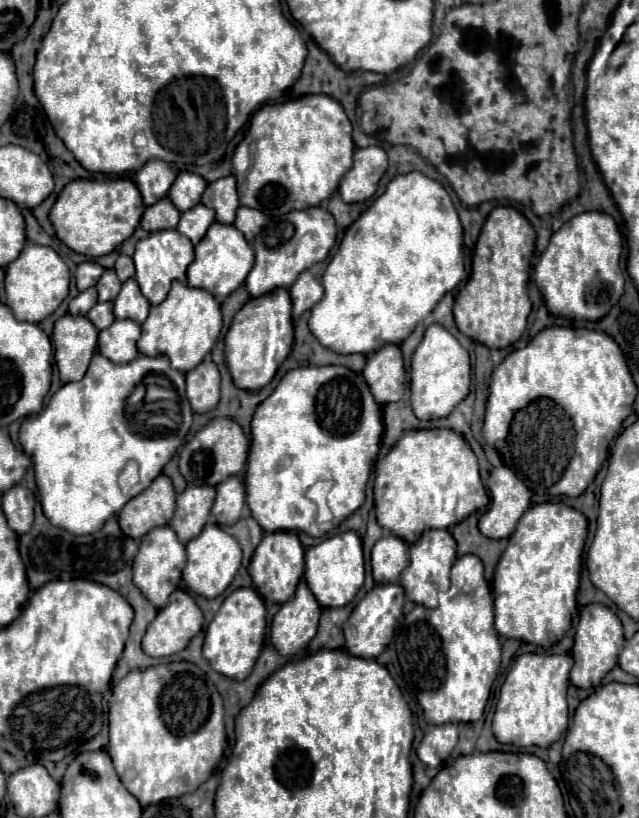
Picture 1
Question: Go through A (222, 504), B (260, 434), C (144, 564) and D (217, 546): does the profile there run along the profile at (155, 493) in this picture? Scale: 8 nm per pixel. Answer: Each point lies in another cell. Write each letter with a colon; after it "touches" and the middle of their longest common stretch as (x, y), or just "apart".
A: apart
B: apart
C: touches (151, 529)
D: apart

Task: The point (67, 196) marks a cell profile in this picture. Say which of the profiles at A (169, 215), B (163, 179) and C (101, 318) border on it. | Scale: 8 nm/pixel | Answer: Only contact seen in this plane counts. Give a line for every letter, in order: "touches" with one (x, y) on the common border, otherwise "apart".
A: touches (141, 216)
B: touches (139, 192)
C: apart

